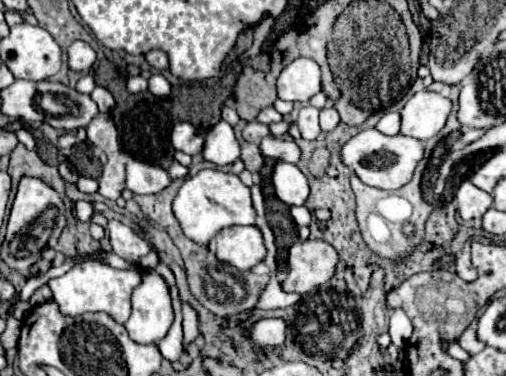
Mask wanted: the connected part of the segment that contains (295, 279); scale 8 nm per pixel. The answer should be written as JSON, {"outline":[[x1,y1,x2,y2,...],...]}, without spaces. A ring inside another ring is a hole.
{"outline":[[305,240,289,250,289,272,281,282,283,292,305,294,331,280,337,266,337,250,323,240]]}

